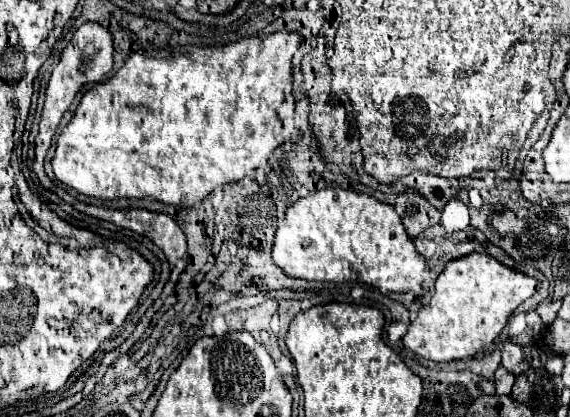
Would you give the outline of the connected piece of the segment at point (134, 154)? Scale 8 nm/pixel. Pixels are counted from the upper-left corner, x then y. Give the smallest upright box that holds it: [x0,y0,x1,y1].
[51,32,301,208]

